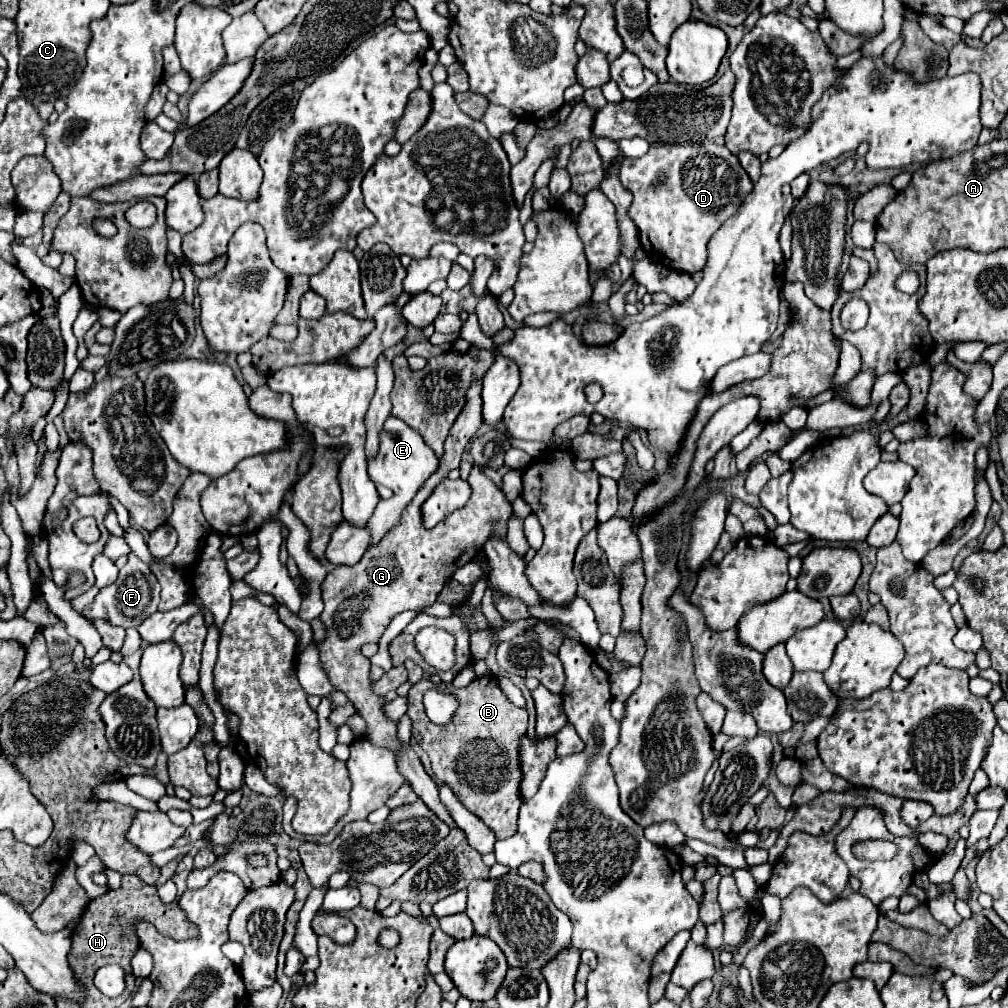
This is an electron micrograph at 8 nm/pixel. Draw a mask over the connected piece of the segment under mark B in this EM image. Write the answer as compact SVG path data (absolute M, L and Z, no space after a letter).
M495 676L477 678L465 688L455 688L452 684L442 683L440 685L442 692L461 696L461 708L457 710L457 720L453 724L435 726L433 722L429 722L429 718L423 712L423 692L429 690L429 688L435 688L433 680L423 678L421 682L413 684L413 688L409 692L407 716L413 720L413 738L429 754L435 776L453 790L453 794L457 796L457 800L463 806L467 806L473 814L477 814L487 826L491 826L495 830L497 840L513 836L517 832L519 806L523 804L523 798L521 798L521 792L519 792L519 784L521 784L521 776L523 776L521 760L519 760L519 740L527 734L527 710L517 708L505 696L505 692L499 686L499 678L495 678Z

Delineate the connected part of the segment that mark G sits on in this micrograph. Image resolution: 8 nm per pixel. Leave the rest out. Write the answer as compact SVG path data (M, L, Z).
M473 380L465 394L465 406L445 440L445 454L441 456L441 468L425 482L425 488L417 492L409 508L405 508L401 522L383 536L377 548L369 548L369 552L365 552L363 558L353 568L335 568L327 574L327 578L323 580L325 610L319 616L327 626L327 640L323 644L317 644L317 648L321 650L323 668L331 684L353 702L359 716L367 722L365 738L369 738L369 742L375 746L389 748L395 752L397 768L401 776L411 784L413 792L451 828L455 826L455 822L439 800L437 784L423 770L423 764L415 754L415 750L399 742L397 724L391 718L387 718L383 712L385 698L377 696L371 688L371 678L369 678L371 664L365 656L361 656L361 646L365 642L379 640L385 628L389 626L389 622L397 614L405 610L421 610L423 606L431 606L437 600L445 582L451 578L453 570L457 566L465 566L467 562L473 560L475 554L481 552L481 544L485 544L485 536L489 536L489 532L501 532L501 536L507 534L507 518L511 514L511 502L505 498L503 490L495 486L493 480L486 477L478 466L472 468L467 479L472 489L471 500L467 502L467 506L453 512L431 530L421 526L423 500L427 500L431 490L443 478L447 478L447 472L451 472L453 468L459 468L461 454L465 452L467 444L477 434L477 430L481 428L483 424L481 406L483 406L481 380Z

